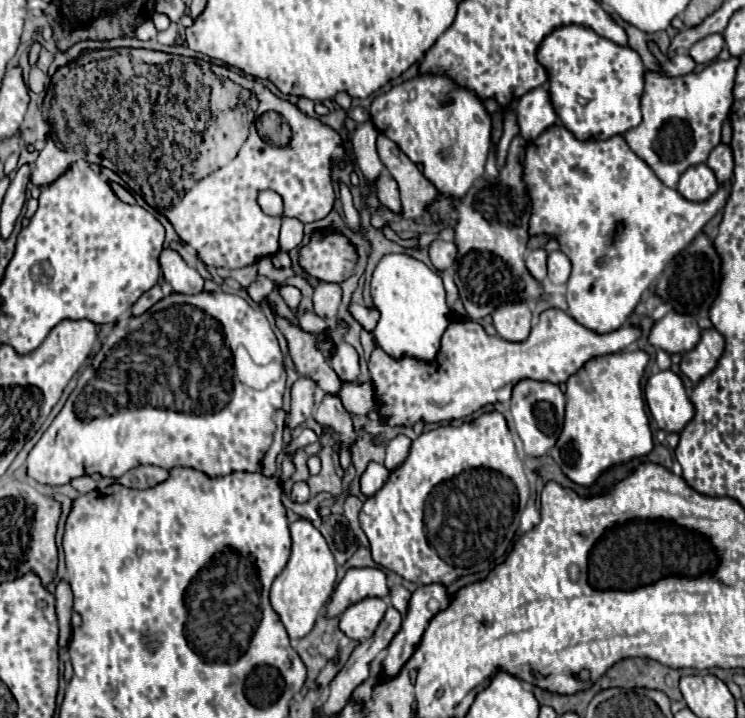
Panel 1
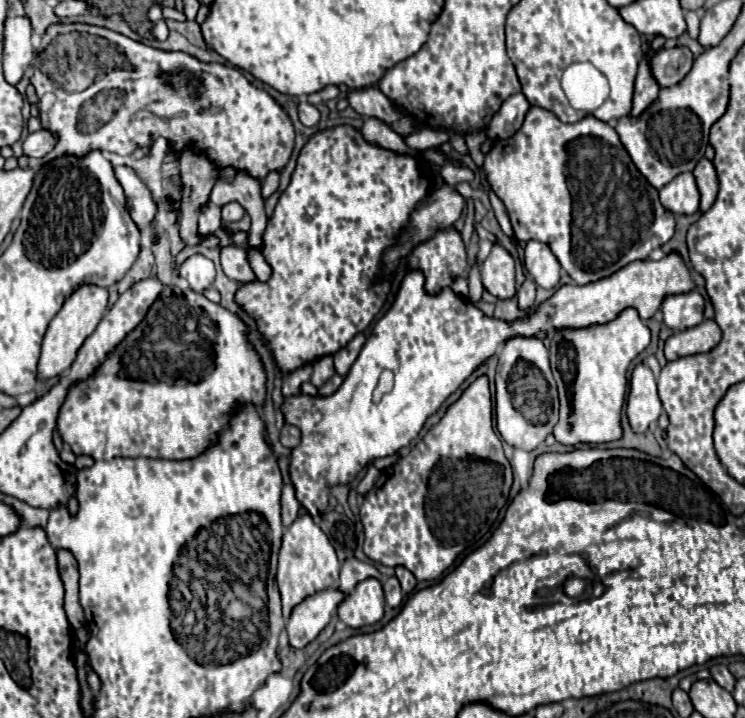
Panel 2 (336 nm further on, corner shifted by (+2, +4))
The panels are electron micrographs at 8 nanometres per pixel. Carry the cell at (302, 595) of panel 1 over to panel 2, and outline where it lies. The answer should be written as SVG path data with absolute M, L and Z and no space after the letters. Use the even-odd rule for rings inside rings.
M308 513L300 515L286 531L282 537L282 547L278 555L278 587L282 595L282 613L284 619L288 619L290 611L304 601L306 597L314 595L316 591L324 589L334 589L338 583L338 573L340 573L340 561L336 557L336 551L326 537L326 533L312 521Z

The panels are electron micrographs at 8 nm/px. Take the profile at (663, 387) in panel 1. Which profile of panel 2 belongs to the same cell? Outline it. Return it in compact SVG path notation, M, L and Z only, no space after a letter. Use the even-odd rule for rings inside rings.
M640 363L630 377L630 393L626 401L626 415L634 433L644 433L652 421L658 421L662 403L652 371Z

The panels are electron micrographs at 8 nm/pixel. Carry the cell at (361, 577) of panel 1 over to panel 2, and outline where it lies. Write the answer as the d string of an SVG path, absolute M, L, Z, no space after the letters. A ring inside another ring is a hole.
M336 589L318 591L316 595L304 599L300 605L292 609L292 615L286 623L288 641L294 649L306 647L310 641L316 639L316 635L328 625L332 613L336 611L338 603L344 599L344 595Z

